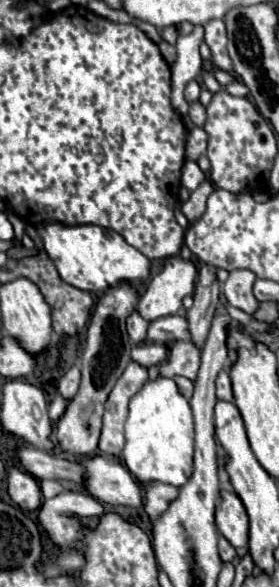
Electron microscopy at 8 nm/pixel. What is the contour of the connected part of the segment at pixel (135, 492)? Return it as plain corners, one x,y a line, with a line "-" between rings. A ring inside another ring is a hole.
102,455
86,459
82,465
88,475
84,487
92,497
100,499
102,503
126,505
132,509
140,509
144,505
140,487
124,465
104,459

